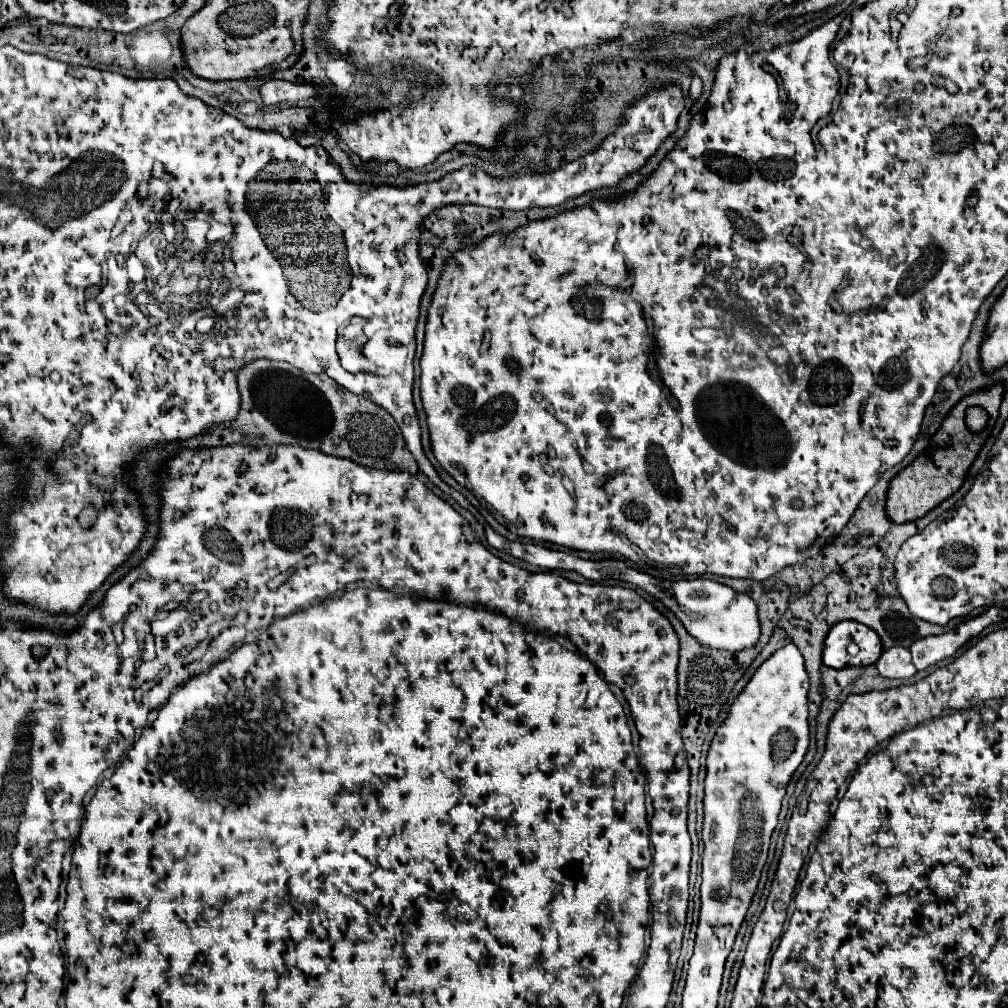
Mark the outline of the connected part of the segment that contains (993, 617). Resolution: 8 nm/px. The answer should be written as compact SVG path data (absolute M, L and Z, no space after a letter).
M991 606L987 612L979 614L977 618L971 618L971 620L959 624L959 628L953 632L915 640L909 648L915 668L925 670L929 666L935 666L943 658L953 656L969 638L979 636L987 626L991 626L997 620L999 620L999 608Z

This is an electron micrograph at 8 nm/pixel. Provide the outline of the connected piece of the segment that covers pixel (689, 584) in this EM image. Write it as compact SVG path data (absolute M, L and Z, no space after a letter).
M647 576L647 582L641 584L641 588L645 588L645 592L661 600L665 608L681 620L685 630L703 646L739 652L753 648L753 644L757 644L759 640L759 620L755 602L747 594L739 594L725 584L705 578L669 582Z

